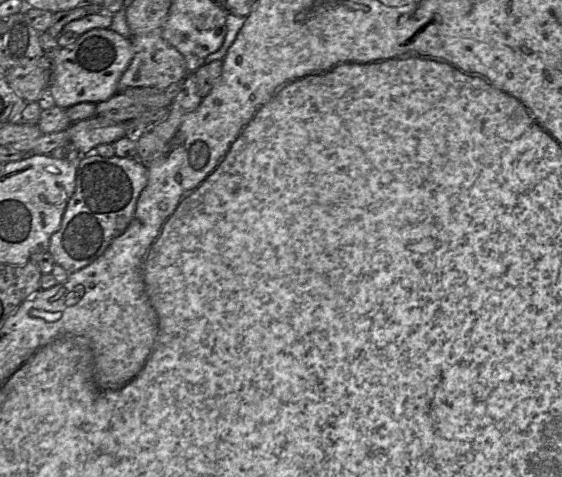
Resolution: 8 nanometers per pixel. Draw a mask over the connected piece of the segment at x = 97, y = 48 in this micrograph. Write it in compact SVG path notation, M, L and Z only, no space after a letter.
M94 28L79 36L76 42L61 48L51 60L52 69L48 88L55 105L67 109L81 102L99 103L118 93L118 82L133 58L133 45L110 28Z

